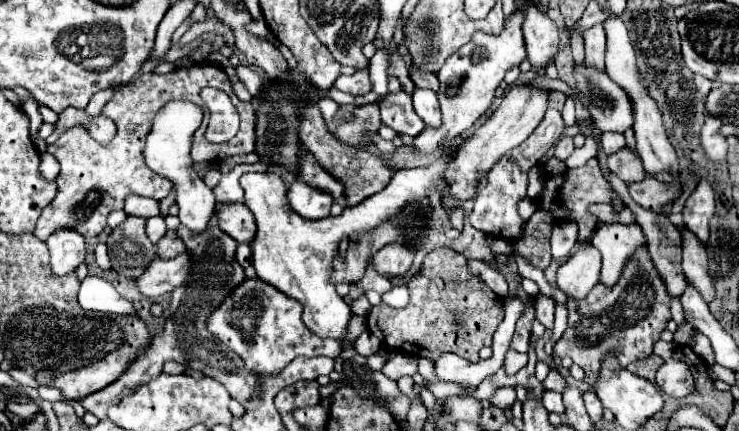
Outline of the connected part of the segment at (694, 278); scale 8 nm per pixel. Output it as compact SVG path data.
M682 232L682 270L688 278L688 284L694 286L702 298L710 304L714 300L714 280L708 274L708 256L706 248L698 242L698 238L690 232Z

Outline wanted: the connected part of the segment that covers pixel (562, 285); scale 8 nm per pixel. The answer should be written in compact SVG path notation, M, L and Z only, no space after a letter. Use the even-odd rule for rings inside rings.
M588 242L580 244L568 262L558 268L558 288L574 298L584 298L598 284L600 266L602 256L598 250Z

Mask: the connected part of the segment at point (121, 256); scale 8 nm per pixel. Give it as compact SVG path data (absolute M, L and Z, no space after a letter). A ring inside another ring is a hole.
M128 216L106 240L112 268L124 278L138 278L156 256L156 248L148 240L144 228L146 218Z

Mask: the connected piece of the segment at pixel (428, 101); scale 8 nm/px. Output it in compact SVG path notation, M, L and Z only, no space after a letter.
M416 88L416 90L414 90L414 96L412 96L412 102L414 102L414 110L416 110L416 114L424 120L426 126L430 126L430 128L438 128L438 126L442 124L438 98L434 96L432 90Z

